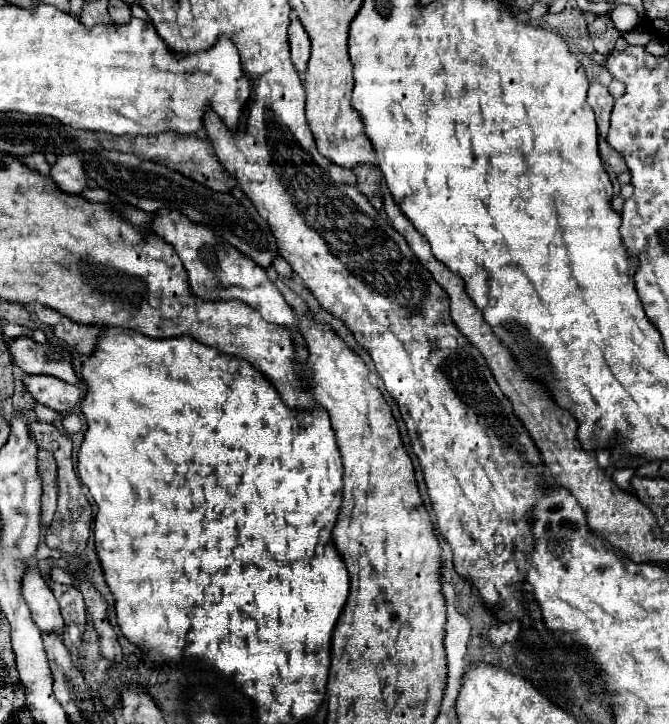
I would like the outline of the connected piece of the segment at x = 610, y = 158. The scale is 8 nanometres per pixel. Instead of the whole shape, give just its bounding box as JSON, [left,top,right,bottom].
[599,139,629,185]

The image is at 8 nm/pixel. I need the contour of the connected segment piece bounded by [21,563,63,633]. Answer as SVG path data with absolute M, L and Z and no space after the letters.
M29 563L23 571L21 593L31 611L33 621L37 623L37 627L43 633L51 633L51 631L61 633L63 631L63 617L61 617L59 605L35 563Z

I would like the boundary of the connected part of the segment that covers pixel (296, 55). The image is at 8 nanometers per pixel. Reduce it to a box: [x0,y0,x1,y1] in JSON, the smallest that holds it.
[289,17,311,73]

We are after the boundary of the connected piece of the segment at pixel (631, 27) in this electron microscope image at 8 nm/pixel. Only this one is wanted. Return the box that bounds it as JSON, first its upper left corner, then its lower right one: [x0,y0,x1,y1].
[611,5,639,35]

